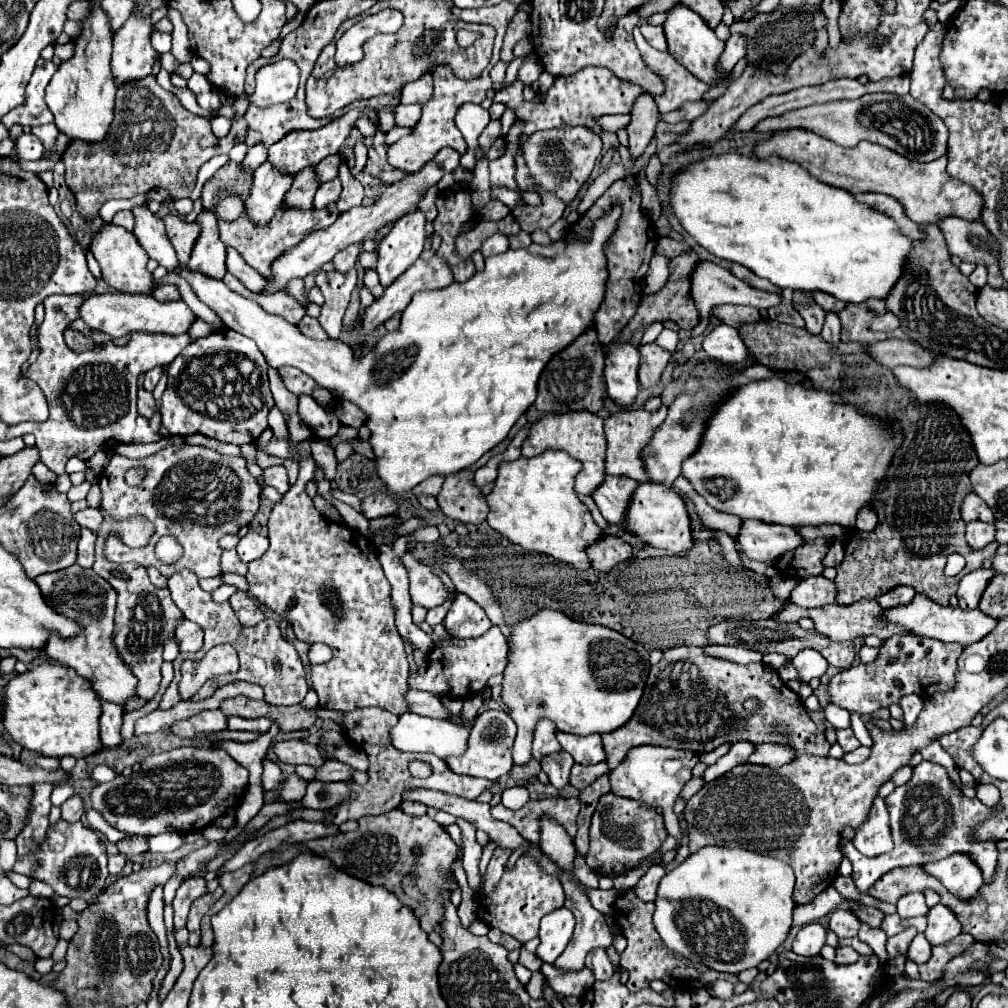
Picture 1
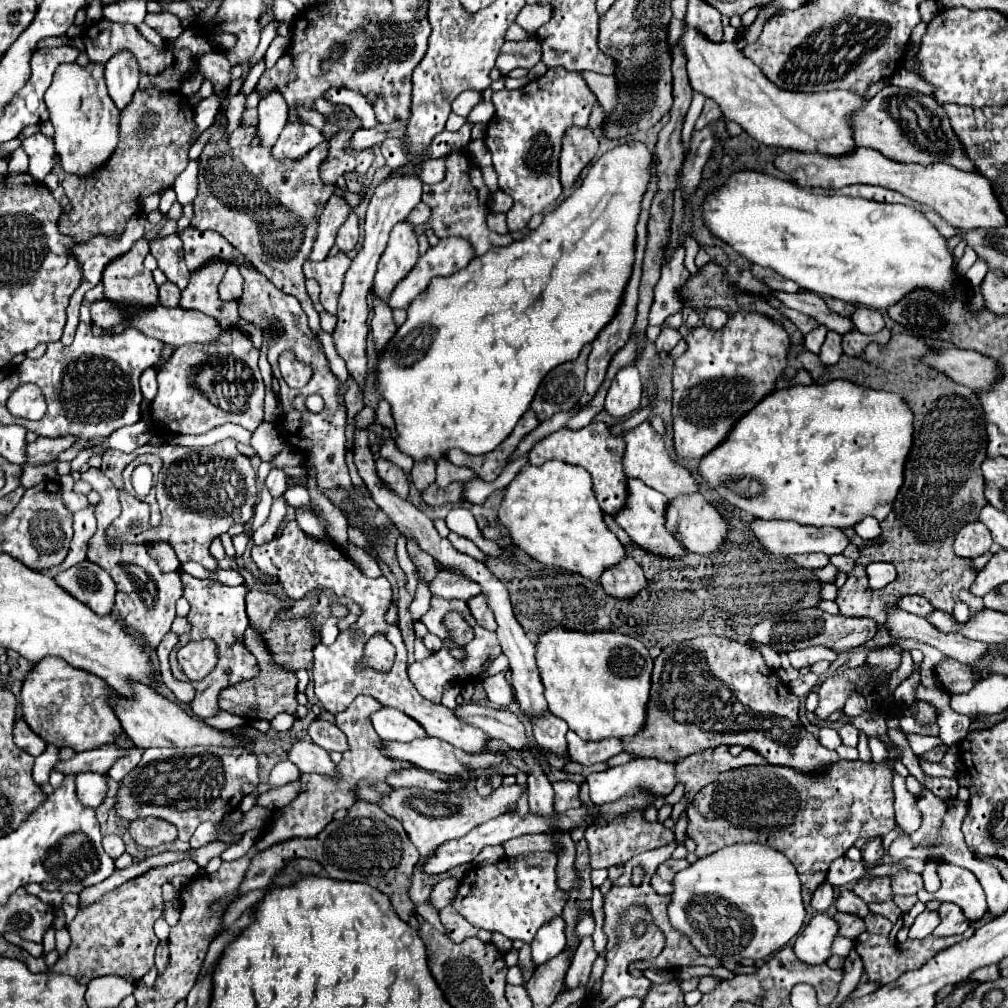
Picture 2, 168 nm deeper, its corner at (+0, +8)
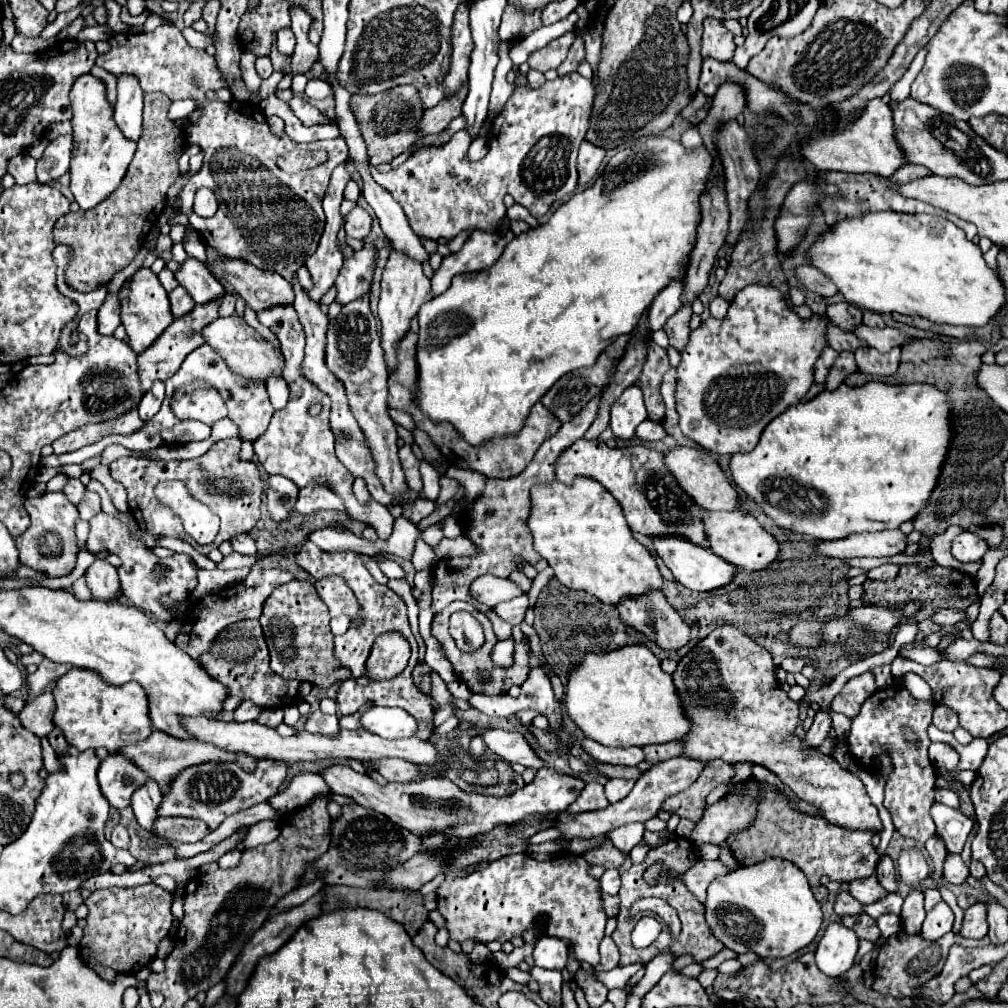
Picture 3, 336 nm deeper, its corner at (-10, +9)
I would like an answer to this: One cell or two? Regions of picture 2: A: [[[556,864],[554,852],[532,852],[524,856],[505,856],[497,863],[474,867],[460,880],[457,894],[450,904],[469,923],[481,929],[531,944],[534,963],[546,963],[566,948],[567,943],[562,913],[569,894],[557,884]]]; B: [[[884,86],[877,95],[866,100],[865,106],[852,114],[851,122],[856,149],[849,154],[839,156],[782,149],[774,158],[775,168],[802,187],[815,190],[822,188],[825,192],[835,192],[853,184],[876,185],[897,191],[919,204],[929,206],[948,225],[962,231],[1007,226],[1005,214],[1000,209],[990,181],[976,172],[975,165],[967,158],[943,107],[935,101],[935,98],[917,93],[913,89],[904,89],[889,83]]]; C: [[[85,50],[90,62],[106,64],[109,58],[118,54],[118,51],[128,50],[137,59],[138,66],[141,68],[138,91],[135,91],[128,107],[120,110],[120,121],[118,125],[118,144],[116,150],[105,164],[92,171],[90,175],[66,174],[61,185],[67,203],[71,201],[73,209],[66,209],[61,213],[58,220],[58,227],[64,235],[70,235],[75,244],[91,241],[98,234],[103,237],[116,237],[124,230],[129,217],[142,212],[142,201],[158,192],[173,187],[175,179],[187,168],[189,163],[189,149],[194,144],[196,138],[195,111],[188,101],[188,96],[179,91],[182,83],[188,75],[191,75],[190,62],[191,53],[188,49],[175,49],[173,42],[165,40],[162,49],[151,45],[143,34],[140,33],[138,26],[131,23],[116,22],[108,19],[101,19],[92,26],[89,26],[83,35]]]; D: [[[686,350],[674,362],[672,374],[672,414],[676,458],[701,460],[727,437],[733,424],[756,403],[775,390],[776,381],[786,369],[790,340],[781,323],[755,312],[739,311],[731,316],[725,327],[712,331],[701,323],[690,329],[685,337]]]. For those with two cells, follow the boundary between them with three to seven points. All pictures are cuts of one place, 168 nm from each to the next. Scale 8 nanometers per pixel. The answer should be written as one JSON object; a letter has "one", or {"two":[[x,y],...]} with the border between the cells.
{"A":{"two":[[561,916],[556,915],[545,922],[536,931],[530,943]]},"B":{"two":[[856,147],[869,146],[900,162],[926,164],[941,161],[962,170],[975,172]]},"C":{"two":[[138,89],[155,87],[178,91]]},"D":"one"}

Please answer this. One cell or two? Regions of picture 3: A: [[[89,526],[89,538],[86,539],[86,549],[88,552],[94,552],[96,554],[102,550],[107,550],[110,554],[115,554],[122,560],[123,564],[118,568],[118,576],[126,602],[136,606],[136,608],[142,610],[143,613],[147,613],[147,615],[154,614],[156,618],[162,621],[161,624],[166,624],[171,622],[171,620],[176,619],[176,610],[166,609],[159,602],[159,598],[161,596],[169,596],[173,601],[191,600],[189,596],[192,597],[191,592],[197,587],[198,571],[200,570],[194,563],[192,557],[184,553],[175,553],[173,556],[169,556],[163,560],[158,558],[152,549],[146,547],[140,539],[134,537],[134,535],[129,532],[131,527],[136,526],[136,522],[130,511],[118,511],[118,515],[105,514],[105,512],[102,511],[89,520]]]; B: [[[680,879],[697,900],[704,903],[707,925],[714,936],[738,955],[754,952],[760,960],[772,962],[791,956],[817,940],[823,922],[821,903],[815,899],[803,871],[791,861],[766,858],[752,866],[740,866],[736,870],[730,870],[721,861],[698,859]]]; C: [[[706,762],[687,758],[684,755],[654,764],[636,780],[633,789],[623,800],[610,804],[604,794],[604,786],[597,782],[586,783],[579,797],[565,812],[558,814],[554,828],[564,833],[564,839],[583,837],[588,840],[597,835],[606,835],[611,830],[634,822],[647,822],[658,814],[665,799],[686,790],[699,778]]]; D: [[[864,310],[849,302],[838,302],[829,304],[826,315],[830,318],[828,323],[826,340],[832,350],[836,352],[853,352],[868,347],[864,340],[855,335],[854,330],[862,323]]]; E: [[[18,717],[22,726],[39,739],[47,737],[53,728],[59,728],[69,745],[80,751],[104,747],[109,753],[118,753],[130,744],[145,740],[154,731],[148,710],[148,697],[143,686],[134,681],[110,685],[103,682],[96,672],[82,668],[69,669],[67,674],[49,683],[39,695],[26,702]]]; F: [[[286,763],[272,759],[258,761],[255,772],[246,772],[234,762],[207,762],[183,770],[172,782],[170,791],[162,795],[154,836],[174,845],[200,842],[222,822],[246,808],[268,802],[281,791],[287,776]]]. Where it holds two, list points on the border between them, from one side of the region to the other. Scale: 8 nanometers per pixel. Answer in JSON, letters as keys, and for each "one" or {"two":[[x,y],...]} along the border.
{"A":"one","B":{"two":[[732,871],[719,875],[707,887],[704,903]]},"C":{"two":[[610,805],[581,813],[571,814],[566,811]]},"D":{"two":[[830,323],[837,325],[844,332],[850,331],[853,333]]},"E":{"two":[[56,681],[52,693],[55,705],[53,723],[56,726]]},"F":{"two":[[160,817],[183,816],[198,818],[211,830]]}}

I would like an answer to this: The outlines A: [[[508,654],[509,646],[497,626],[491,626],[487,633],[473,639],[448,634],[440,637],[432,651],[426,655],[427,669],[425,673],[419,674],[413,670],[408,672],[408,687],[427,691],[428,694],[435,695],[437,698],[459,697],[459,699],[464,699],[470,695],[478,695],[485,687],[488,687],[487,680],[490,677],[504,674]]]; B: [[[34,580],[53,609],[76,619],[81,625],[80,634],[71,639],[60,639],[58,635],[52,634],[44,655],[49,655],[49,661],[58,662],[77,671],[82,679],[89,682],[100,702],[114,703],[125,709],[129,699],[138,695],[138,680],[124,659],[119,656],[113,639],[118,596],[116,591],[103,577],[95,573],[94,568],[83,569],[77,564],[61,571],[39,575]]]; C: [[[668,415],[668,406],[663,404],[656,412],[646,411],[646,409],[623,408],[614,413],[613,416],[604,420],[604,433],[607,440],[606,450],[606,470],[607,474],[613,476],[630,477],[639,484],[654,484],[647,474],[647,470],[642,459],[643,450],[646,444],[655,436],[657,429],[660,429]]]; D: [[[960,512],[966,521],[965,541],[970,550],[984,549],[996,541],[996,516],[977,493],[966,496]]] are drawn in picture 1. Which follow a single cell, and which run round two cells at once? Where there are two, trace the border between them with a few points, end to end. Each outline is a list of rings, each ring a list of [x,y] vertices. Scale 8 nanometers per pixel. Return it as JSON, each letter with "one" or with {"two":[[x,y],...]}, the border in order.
{"A":"one","B":"one","C":"one","D":{"two":[[966,522],[980,520],[995,526]]}}

